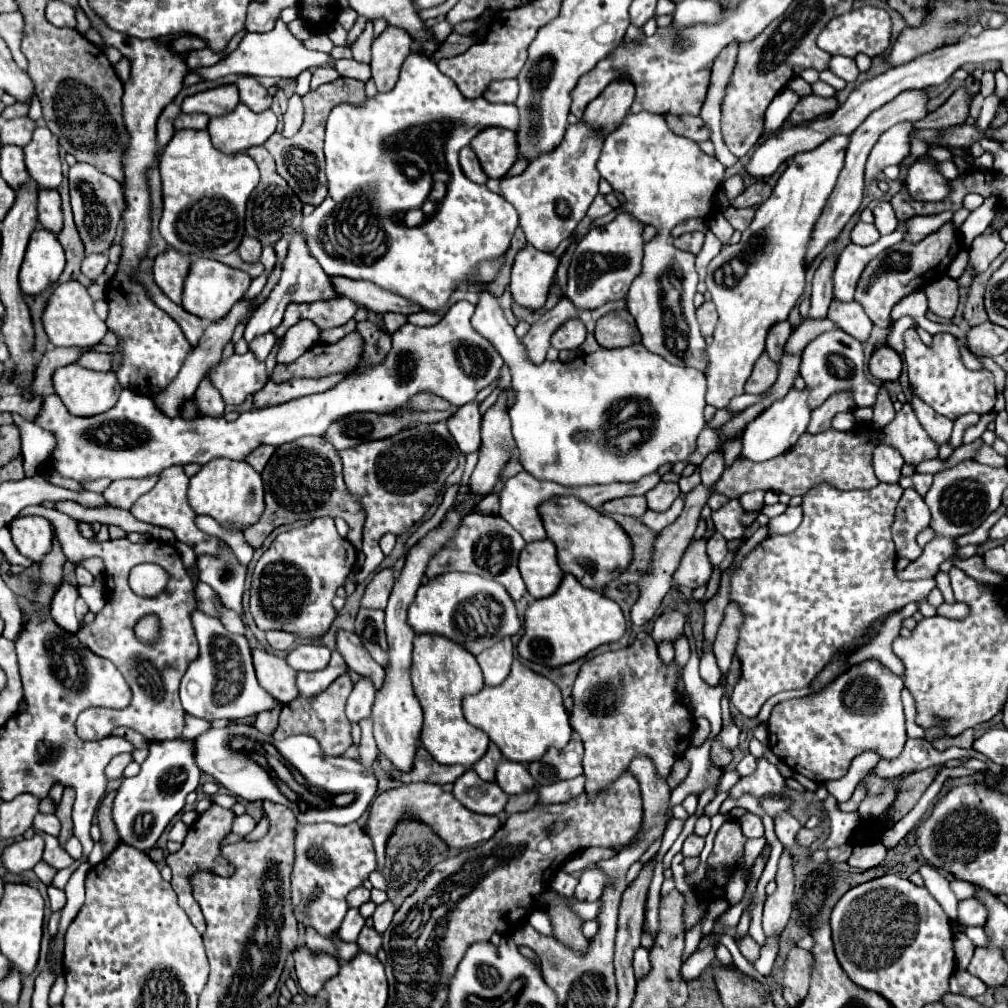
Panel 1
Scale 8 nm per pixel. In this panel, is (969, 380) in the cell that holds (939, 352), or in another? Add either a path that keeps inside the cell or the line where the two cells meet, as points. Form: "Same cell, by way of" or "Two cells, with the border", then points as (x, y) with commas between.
Same cell, by way of (956, 364), (966, 373)

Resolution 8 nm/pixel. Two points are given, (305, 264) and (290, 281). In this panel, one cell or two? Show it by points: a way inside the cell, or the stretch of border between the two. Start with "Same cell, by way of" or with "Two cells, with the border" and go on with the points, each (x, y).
Same cell, by way of (294, 268)

